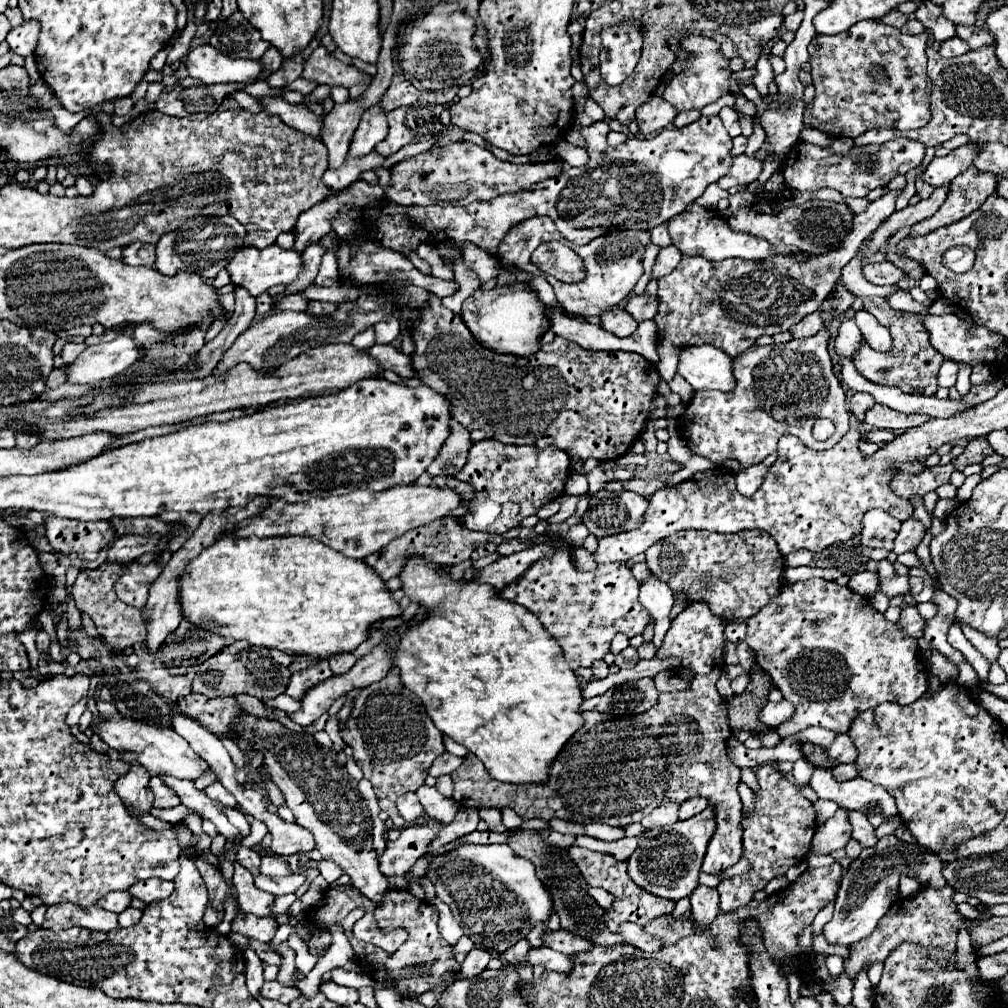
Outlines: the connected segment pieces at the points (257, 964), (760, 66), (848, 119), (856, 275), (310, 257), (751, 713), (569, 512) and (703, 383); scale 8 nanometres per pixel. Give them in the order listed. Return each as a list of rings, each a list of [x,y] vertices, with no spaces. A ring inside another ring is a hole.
[[[245,950],[243,954],[245,954],[245,966],[247,966],[247,988],[255,996],[257,988],[261,988],[261,982],[263,982],[263,966],[259,956],[253,950]]]
[[[762,55],[762,61],[758,61],[756,64],[756,74],[750,78],[750,81],[755,85],[758,92],[764,96],[769,94],[768,86],[775,78],[769,62],[769,55]]]
[[[879,20],[857,22],[843,34],[835,36],[817,36],[809,44],[809,64],[811,78],[815,84],[815,100],[809,110],[805,110],[805,124],[837,138],[847,136],[855,138],[871,128],[895,128],[895,130],[913,130],[925,126],[929,120],[929,94],[931,82],[925,74],[927,68],[927,34],[903,34],[899,28],[885,26]]]
[[[853,258],[841,274],[841,288],[845,288],[845,292],[853,292],[857,298],[865,298],[865,296],[887,296],[895,290],[895,286],[873,286],[871,282],[867,282],[861,274],[861,266],[863,262],[859,262],[857,258]]]
[[[311,242],[305,246],[301,258],[305,262],[305,270],[303,270],[303,276],[299,278],[299,282],[295,282],[293,286],[287,286],[285,294],[293,294],[293,292],[299,292],[303,288],[307,288],[309,284],[315,282],[315,276],[317,276],[317,270],[319,270],[319,264],[321,264],[321,256],[323,256],[325,248],[321,246],[321,242]]]
[[[753,666],[751,680],[749,680],[745,692],[727,700],[727,710],[729,710],[727,720],[729,720],[729,726],[733,732],[749,730],[755,734],[765,728],[757,720],[757,714],[767,704],[769,690],[771,690],[771,678],[759,666]]]
[[[563,495],[560,498],[560,510],[555,514],[555,516],[551,516],[551,518],[547,518],[545,522],[547,524],[561,524],[561,522],[565,522],[569,516],[573,516],[573,512],[575,512],[575,506],[577,506],[577,502],[583,498],[582,495]]]
[[[715,346],[683,348],[679,354],[679,374],[695,390],[731,392],[737,382],[733,376],[733,358]]]

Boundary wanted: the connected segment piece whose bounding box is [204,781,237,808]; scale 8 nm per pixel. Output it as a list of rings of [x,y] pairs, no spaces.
[[[219,781],[208,786],[204,791],[212,800],[220,801],[225,806],[234,808],[237,805],[233,794],[227,791]]]

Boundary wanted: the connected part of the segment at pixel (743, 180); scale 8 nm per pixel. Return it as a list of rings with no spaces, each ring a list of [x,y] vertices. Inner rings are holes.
[[[741,154],[737,158],[733,158],[729,172],[717,180],[717,186],[723,190],[729,190],[739,184],[749,184],[749,182],[757,180],[757,176],[761,174],[761,168],[763,168],[763,164],[757,162],[757,158],[747,158],[745,154]]]

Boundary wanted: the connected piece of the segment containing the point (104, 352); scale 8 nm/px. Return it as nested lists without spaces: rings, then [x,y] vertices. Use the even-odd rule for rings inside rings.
[[[119,336],[113,342],[89,346],[67,370],[73,384],[99,384],[135,366],[143,358],[143,348],[131,336]]]

